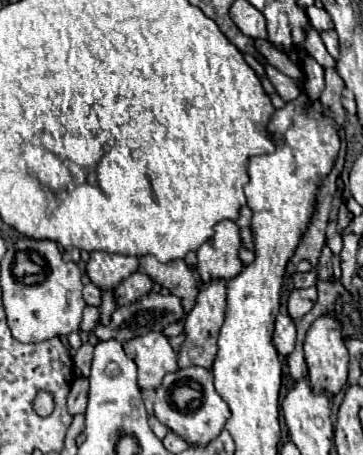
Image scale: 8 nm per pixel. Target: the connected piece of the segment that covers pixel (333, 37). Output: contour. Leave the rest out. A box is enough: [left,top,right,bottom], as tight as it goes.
[321,28,339,58]

